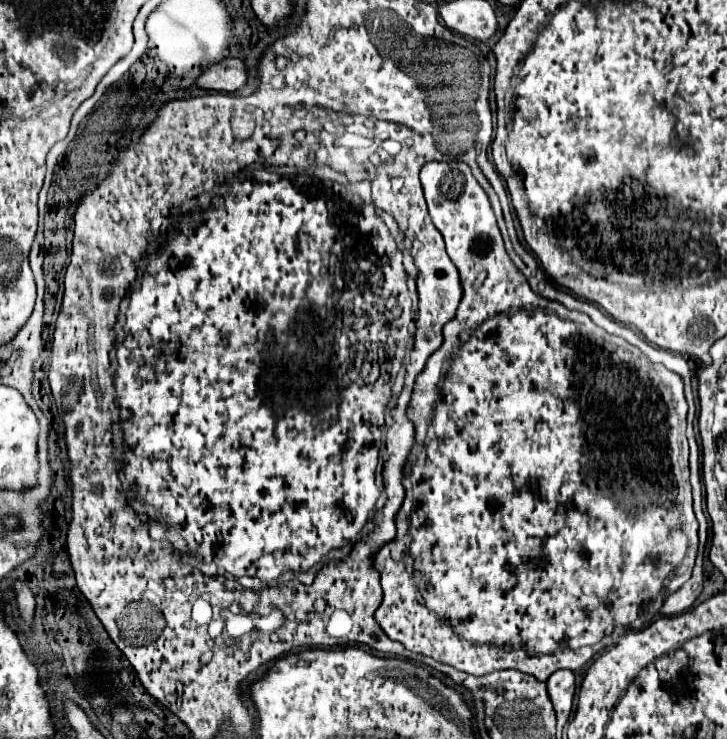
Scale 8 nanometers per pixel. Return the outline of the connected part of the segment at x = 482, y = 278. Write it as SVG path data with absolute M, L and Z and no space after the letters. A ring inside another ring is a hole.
M432 161L432 163L426 163L426 165L422 167L422 171L420 171L420 181L422 181L422 187L424 187L424 197L426 197L426 203L428 203L430 217L432 217L436 229L438 229L438 231L442 233L442 237L444 237L446 251L448 251L452 263L456 265L456 269L458 269L458 273L460 273L460 283L462 283L462 291L464 291L464 293L462 293L462 301L460 301L460 305L458 305L458 315L456 315L452 321L448 321L448 323L444 325L444 329L442 329L442 335L444 335L444 343L442 343L442 347L440 347L438 351L434 351L434 353L428 357L428 361L426 361L422 373L416 377L416 383L414 383L414 393L412 393L412 401L410 401L410 407L408 407L408 419L414 423L416 445L413 447L406 463L413 465L405 465L404 468L405 475L410 476L410 486L404 486L405 498L400 511L398 511L395 518L397 528L396 539L394 539L390 545L384 545L384 547L372 557L372 565L374 565L374 569L380 573L380 583L382 583L382 591L384 591L382 605L376 609L374 619L376 619L376 623L380 625L380 629L382 629L392 641L400 641L408 651L414 651L414 653L422 653L422 655L434 657L436 661L446 663L446 665L452 665L452 667L456 667L456 669L460 669L460 671L464 671L464 673L470 673L470 675L486 675L486 673L492 673L492 671L502 671L502 669L516 669L516 671L522 671L522 673L528 673L528 675L536 677L538 681L546 681L546 679L548 679L554 671L558 671L558 669L572 669L572 671L580 669L580 667L582 667L586 661L590 661L592 655L594 655L594 649L580 649L580 647L584 647L584 645L596 645L596 643L600 643L600 639L602 639L604 635L610 635L616 627L628 627L628 625L632 625L632 623L640 617L642 609L648 607L648 613L650 613L650 615L658 615L658 609L660 609L660 605L664 603L664 597L670 595L670 593L674 593L674 591L678 591L678 589L690 579L690 575L692 575L692 569L697 556L699 538L698 521L693 510L692 487L690 487L690 483L688 483L690 473L689 444L688 439L686 439L686 413L688 413L688 405L686 405L686 397L684 397L684 381L682 381L682 377L680 377L678 373L666 369L662 363L652 363L650 359L646 359L646 357L640 353L640 349L636 349L634 345L630 345L630 343L624 341L622 337L610 335L610 333L606 333L604 329L600 329L598 325L594 325L592 319L590 319L588 315L584 315L584 313L580 313L580 311L570 311L570 309L566 309L562 303L558 303L558 301L550 301L550 299L546 299L546 297L542 297L542 295L538 295L538 293L532 291L530 285L528 285L528 281L526 281L526 277L522 275L522 271L512 263L510 255L506 253L506 249L504 249L504 241L502 241L500 229L498 229L498 225L496 225L496 217L494 217L492 205L490 205L490 199L488 199L486 191L480 187L480 183L474 179L474 175L472 175L472 171L470 171L470 167L468 167L466 163L462 163L462 161L450 161L450 163L438 163L438 161ZM464 329L474 329L474 331L472 331L470 337L460 345L460 333L462 333ZM456 345L460 345L460 347L458 347L458 355L456 355L456 359L452 361L452 353L456 351ZM446 361L452 361L452 365L450 365L450 369L448 369L446 375L444 375L444 363L446 363ZM406 534L412 538L409 550L408 545L402 543L402 537Z

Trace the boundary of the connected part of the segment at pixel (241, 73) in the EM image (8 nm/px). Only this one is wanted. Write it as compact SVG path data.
M228 59L220 65L212 65L212 69L206 69L196 85L202 89L214 89L214 91L238 91L248 81L248 69L242 59Z

